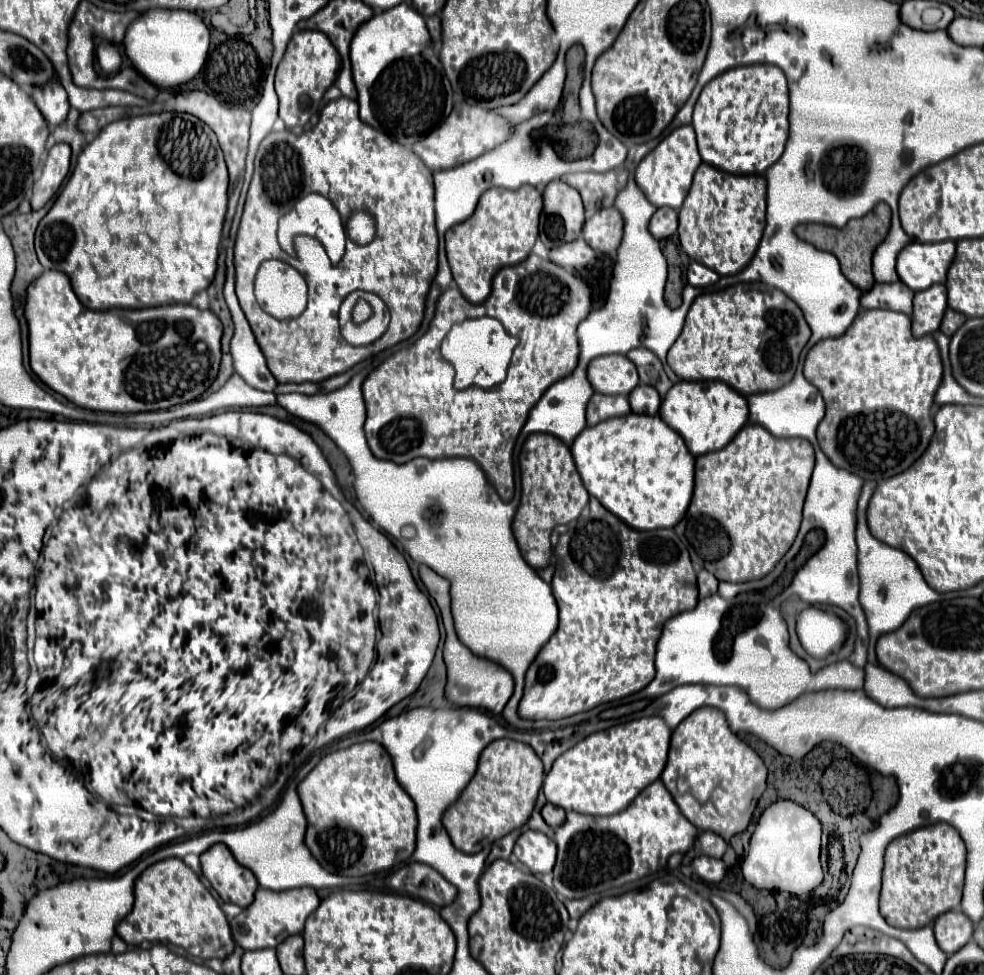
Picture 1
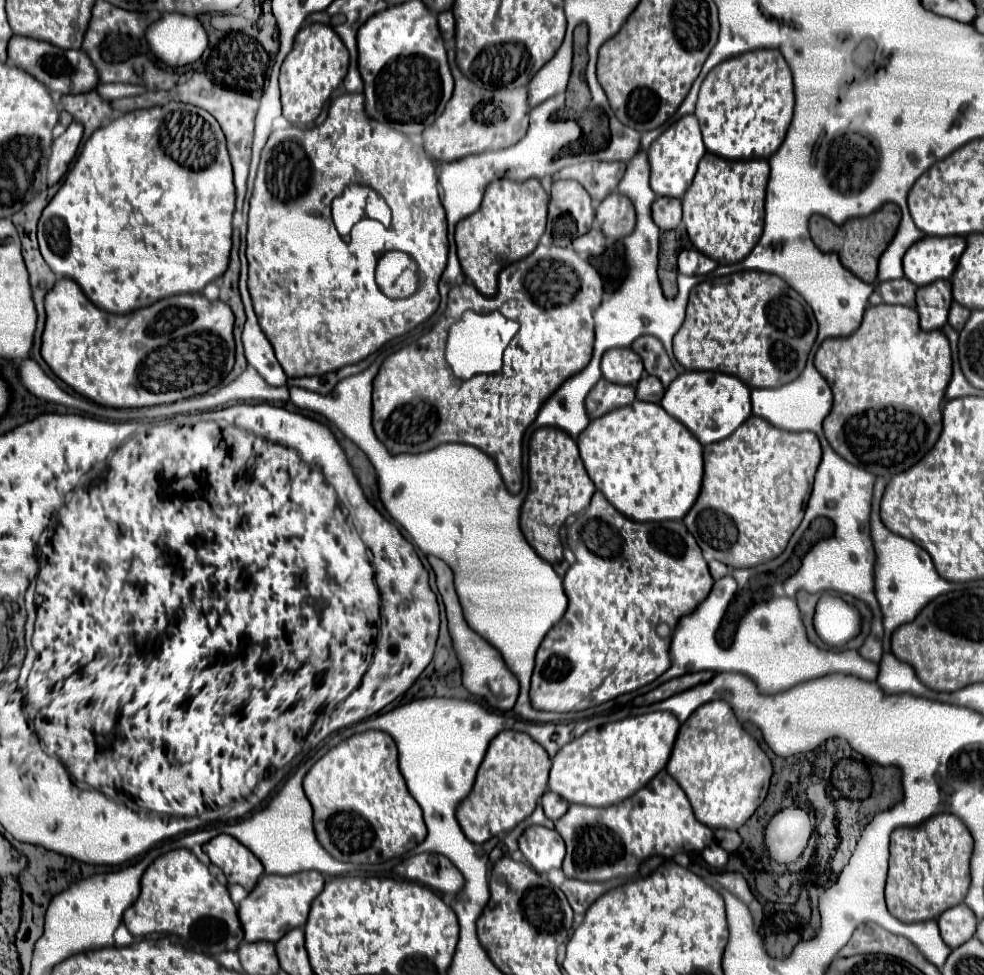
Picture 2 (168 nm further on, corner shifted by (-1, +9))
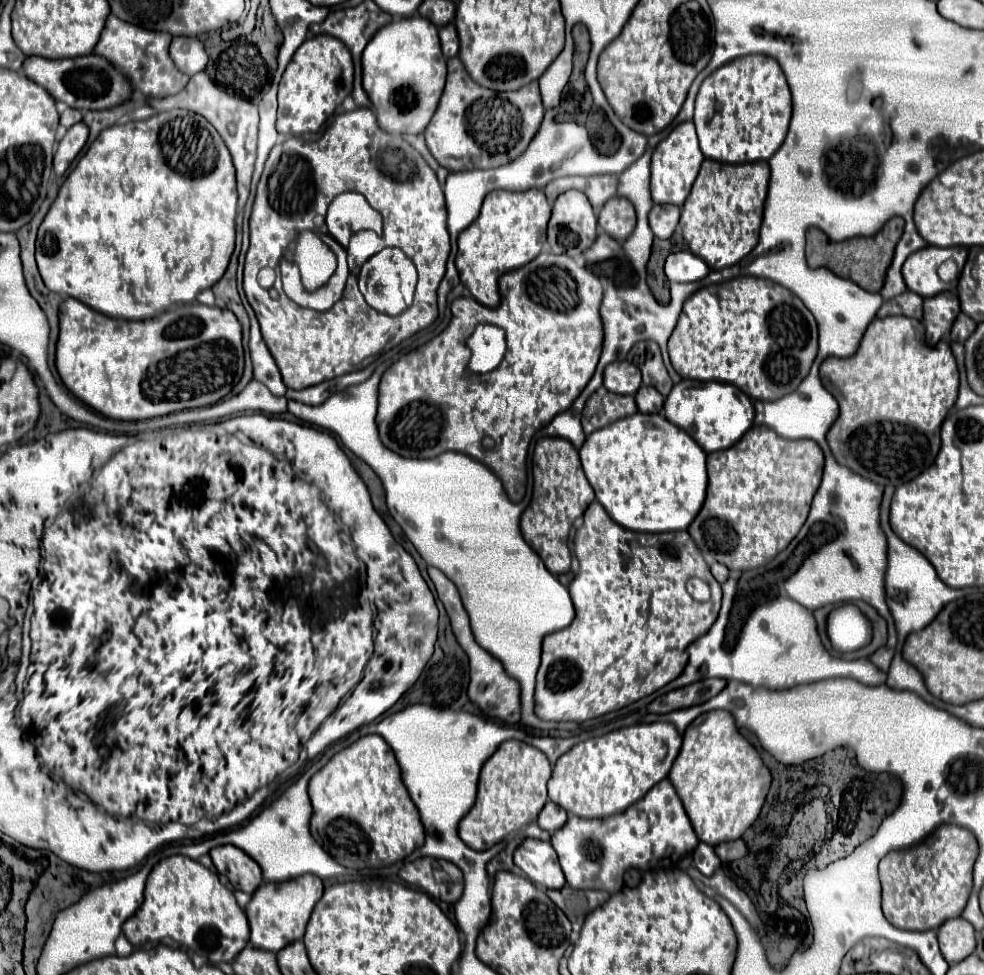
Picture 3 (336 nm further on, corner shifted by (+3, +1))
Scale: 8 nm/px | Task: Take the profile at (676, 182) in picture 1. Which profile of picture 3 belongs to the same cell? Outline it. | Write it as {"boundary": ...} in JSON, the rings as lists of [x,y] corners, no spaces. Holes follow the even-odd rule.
{"boundary":[[[684,121],[680,123],[664,141],[658,143],[658,147],[652,153],[652,199],[654,203],[670,203],[670,205],[678,205],[682,207],[682,203],[686,201],[692,183],[698,175],[698,169],[704,161],[704,155],[698,147],[698,139],[696,139],[696,129],[692,121]]]}

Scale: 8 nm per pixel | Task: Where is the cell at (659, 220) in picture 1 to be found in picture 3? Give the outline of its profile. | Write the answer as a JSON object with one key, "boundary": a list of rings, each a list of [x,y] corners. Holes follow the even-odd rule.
{"boundary":[[[654,205],[650,211],[650,229],[658,239],[670,239],[680,219],[680,207]]]}

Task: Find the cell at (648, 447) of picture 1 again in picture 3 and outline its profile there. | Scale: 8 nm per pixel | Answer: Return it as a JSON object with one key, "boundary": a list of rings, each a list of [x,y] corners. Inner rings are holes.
{"boundary":[[[634,413],[604,429],[598,429],[596,433],[586,437],[580,449],[580,461],[596,493],[596,499],[604,505],[608,515],[618,525],[630,531],[642,531],[642,533],[684,531],[690,527],[690,523],[694,521],[706,499],[706,487],[708,487],[706,453],[684,429],[678,429],[662,415]]]}

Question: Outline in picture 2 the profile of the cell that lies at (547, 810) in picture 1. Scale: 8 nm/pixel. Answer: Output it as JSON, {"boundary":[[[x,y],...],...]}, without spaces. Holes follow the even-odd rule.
{"boundary":[[[546,791],[546,793],[542,795],[542,807],[544,807],[546,817],[550,817],[552,821],[560,819],[560,817],[568,811],[568,803],[566,803],[560,795],[556,795],[556,793],[552,793],[552,791]]]}

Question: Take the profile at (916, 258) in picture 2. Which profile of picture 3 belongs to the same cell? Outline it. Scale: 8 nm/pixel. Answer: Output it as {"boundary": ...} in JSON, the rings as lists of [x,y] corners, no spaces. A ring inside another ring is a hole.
{"boundary":[[[928,245],[926,249],[920,249],[906,259],[906,263],[902,267],[902,275],[904,275],[904,281],[906,281],[910,291],[918,293],[920,297],[932,297],[932,295],[938,295],[942,291],[954,289],[952,283],[944,283],[938,277],[940,263],[954,259],[958,263],[958,267],[962,269],[966,263],[966,257],[968,257],[966,247],[942,249],[942,247]]]}

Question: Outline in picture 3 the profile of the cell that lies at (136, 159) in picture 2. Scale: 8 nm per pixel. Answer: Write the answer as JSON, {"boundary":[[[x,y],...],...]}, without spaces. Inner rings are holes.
{"boundary":[[[174,109],[174,111],[158,113],[158,115],[144,119],[144,121],[130,121],[124,125],[112,125],[98,135],[98,139],[90,145],[86,155],[78,161],[76,169],[64,181],[64,185],[58,191],[58,197],[54,199],[48,215],[44,217],[44,221],[38,229],[38,239],[36,239],[38,271],[42,275],[44,285],[50,291],[60,293],[64,297],[78,299],[84,305],[88,305],[104,315],[118,317],[118,319],[154,317],[156,313],[164,313],[174,303],[194,301],[194,297],[200,291],[210,289],[224,275],[228,261],[230,261],[230,255],[234,251],[236,199],[238,199],[238,195],[236,195],[236,169],[232,163],[232,155],[230,155],[228,147],[224,145],[222,137],[218,135],[218,131],[212,127],[212,123],[208,123],[202,115],[192,113],[192,111]],[[178,169],[194,169],[194,181],[190,181],[190,177],[182,177],[182,173],[178,173]]]}

